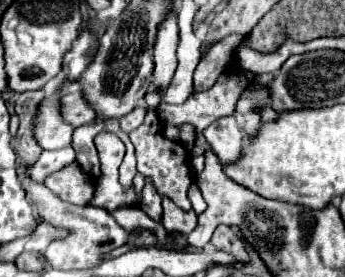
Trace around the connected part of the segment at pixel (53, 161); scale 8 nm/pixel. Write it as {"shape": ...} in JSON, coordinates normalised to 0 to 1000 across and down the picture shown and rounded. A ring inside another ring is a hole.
{"shape":[[[188,531],[188,538],[159,538],[159,545],[125,545],[113,581],[96,596],[96,610],[84,617],[84,632],[96,632],[101,646],[113,646],[113,661],[125,661],[125,646],[177,610],[183,596],[217,581],[217,545],[206,531]]]}

